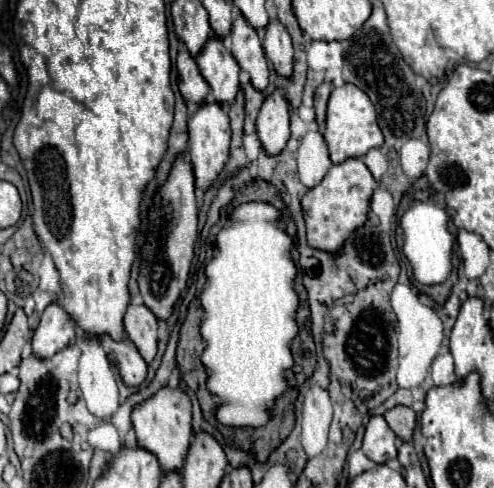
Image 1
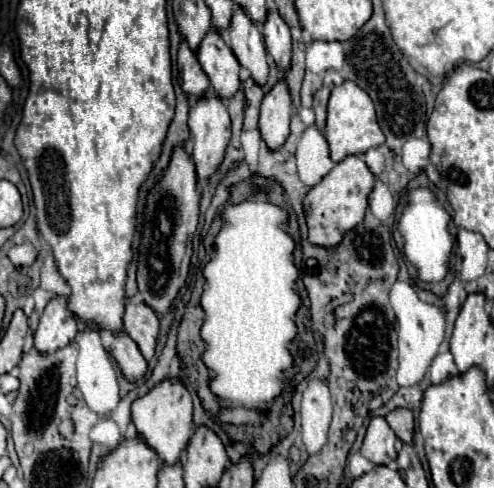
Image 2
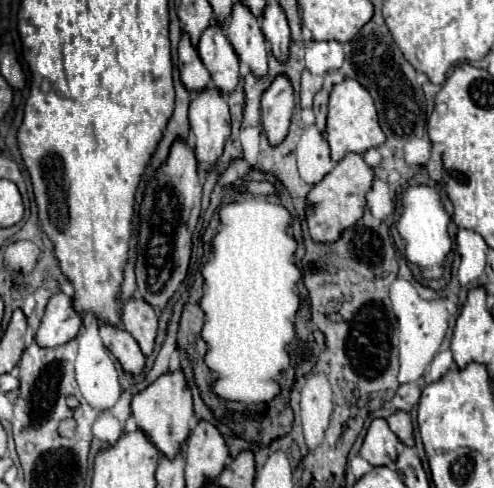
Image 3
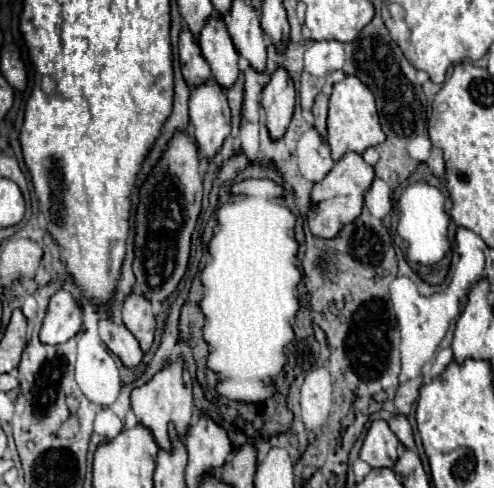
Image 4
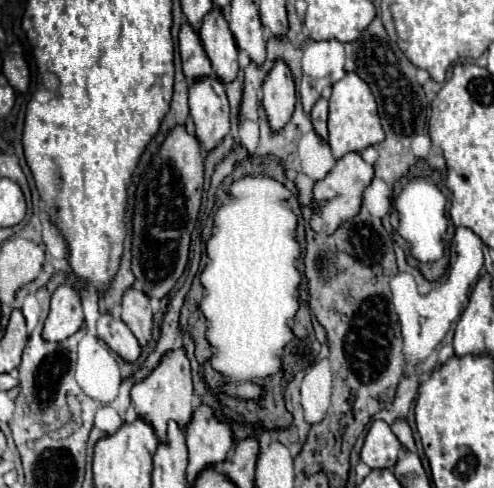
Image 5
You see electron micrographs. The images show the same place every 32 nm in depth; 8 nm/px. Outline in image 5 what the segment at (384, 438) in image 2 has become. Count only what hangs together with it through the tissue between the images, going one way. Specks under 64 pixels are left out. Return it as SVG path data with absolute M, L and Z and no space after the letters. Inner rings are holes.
M374 420L366 434L360 458L370 468L392 470L398 460L398 450L400 450L400 440L396 440L390 426L384 420Z

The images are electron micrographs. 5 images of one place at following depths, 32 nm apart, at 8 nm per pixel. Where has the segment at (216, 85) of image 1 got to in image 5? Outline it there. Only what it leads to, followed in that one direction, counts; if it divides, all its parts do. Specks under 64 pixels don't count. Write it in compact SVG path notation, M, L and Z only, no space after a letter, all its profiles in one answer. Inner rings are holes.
M212 8L212 12L204 18L204 24L200 28L200 42L212 64L214 76L224 84L236 80L238 48L232 40L232 32L228 28L228 22L224 20L224 14L218 8Z

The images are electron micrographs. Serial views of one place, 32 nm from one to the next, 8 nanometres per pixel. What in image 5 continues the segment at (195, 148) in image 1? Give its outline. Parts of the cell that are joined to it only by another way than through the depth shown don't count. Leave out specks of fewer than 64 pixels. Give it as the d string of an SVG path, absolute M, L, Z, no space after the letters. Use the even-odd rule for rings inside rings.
M208 76L190 86L190 116L196 126L196 138L206 152L212 152L230 132L230 108L226 86Z

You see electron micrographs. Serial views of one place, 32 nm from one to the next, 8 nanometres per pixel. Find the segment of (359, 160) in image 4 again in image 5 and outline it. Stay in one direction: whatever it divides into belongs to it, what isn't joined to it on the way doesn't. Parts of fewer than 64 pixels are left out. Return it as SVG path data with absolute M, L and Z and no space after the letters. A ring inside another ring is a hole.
M348 152L344 154L336 166L328 172L328 176L320 182L314 184L314 212L310 218L310 226L316 234L334 234L338 230L338 226L350 218L354 218L360 212L360 204L362 204L362 192L364 188L372 182L374 178L374 168L370 164L366 164L362 160L362 156L358 152Z

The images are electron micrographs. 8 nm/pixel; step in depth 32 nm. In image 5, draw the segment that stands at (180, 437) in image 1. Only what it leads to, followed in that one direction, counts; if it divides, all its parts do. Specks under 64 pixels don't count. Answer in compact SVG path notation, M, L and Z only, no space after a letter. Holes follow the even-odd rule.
M184 350L170 352L162 358L158 368L140 384L132 388L132 404L146 424L154 428L154 434L164 444L166 442L166 422L176 420L178 426L184 430L186 424L192 420L192 404L194 404L194 390L192 390L192 374L190 374L190 362L184 354Z

